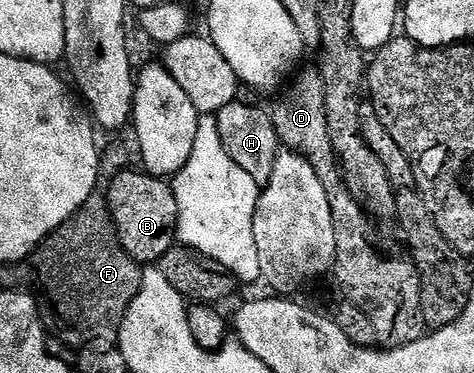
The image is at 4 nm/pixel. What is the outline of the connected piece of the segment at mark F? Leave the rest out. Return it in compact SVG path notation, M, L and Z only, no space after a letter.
M87 195L84 206L76 210L76 214L68 217L51 236L42 241L29 256L22 268L22 280L31 289L39 288L46 297L41 297L40 308L44 313L44 323L58 340L66 344L81 346L92 342L92 338L116 334L124 322L124 314L128 314L128 306L132 306L132 298L140 294L143 265L133 260L124 250L110 213L110 203L105 195Z

